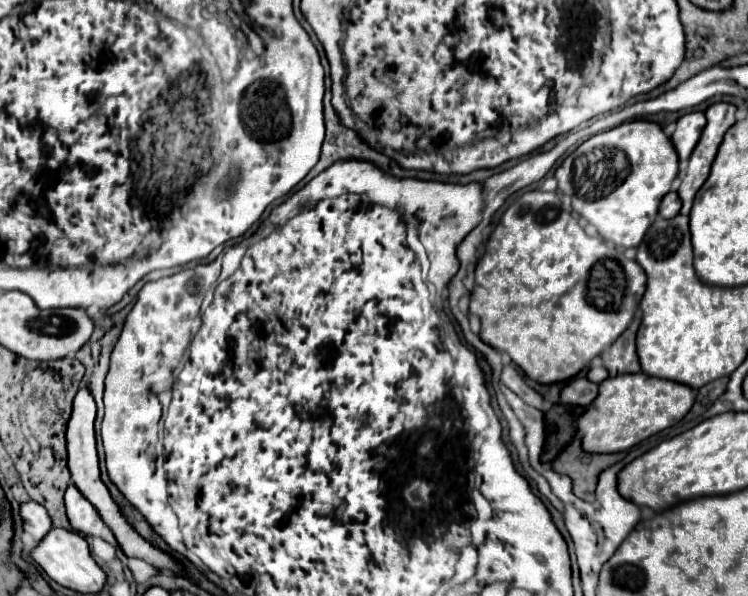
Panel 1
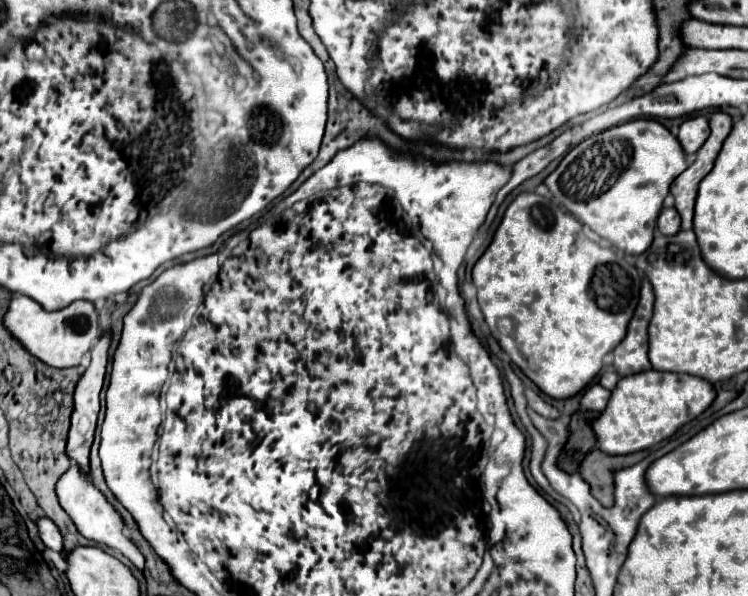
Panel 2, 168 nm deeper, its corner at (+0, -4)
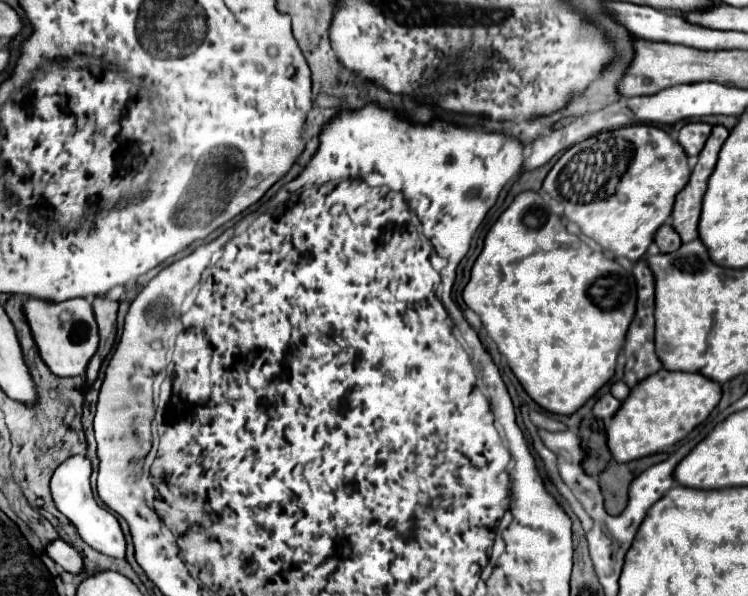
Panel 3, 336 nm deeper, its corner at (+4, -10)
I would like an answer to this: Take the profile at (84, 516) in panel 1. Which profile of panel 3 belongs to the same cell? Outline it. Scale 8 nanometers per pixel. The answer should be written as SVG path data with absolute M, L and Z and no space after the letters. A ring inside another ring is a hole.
M73 456L69 460L63 462L63 466L59 466L51 478L51 494L55 500L55 506L77 526L79 536L97 552L105 554L105 556L113 556L113 558L125 558L125 536L121 532L121 526L117 522L117 518L101 508L93 496L89 478L91 478L93 466L91 460L87 456Z

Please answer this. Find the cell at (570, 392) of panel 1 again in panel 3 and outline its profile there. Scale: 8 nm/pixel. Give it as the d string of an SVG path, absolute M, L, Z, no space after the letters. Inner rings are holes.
M603 394L603 396L597 400L597 404L595 404L595 408L593 408L593 414L595 414L597 418L601 418L601 420L609 420L609 418L615 416L615 412L619 410L619 406L621 406L621 402L619 402L613 394Z

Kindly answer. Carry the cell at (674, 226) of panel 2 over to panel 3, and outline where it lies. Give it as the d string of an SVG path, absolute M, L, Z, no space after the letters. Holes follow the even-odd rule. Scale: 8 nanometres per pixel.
M667 224L659 228L659 232L655 234L655 242L657 242L657 246L659 246L659 250L661 250L663 254L675 252L675 250L681 246L679 234L677 234L671 226L667 226Z

